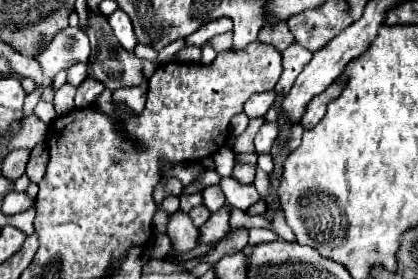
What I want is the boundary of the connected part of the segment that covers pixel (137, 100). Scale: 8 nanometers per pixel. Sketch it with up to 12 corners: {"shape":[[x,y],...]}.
{"shape":[[147,82],[113,92],[115,104],[141,114]]}

